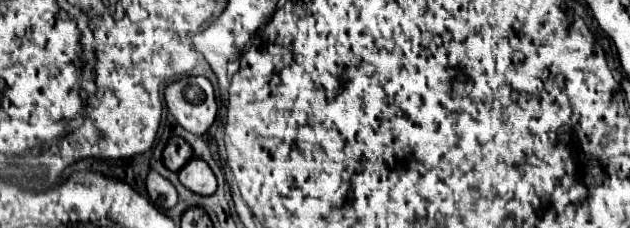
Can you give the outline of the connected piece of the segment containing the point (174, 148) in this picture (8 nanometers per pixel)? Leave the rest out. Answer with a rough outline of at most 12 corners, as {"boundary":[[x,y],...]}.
{"boundary":[[171,137],[163,151],[163,165],[177,173],[191,157],[189,143]]}

